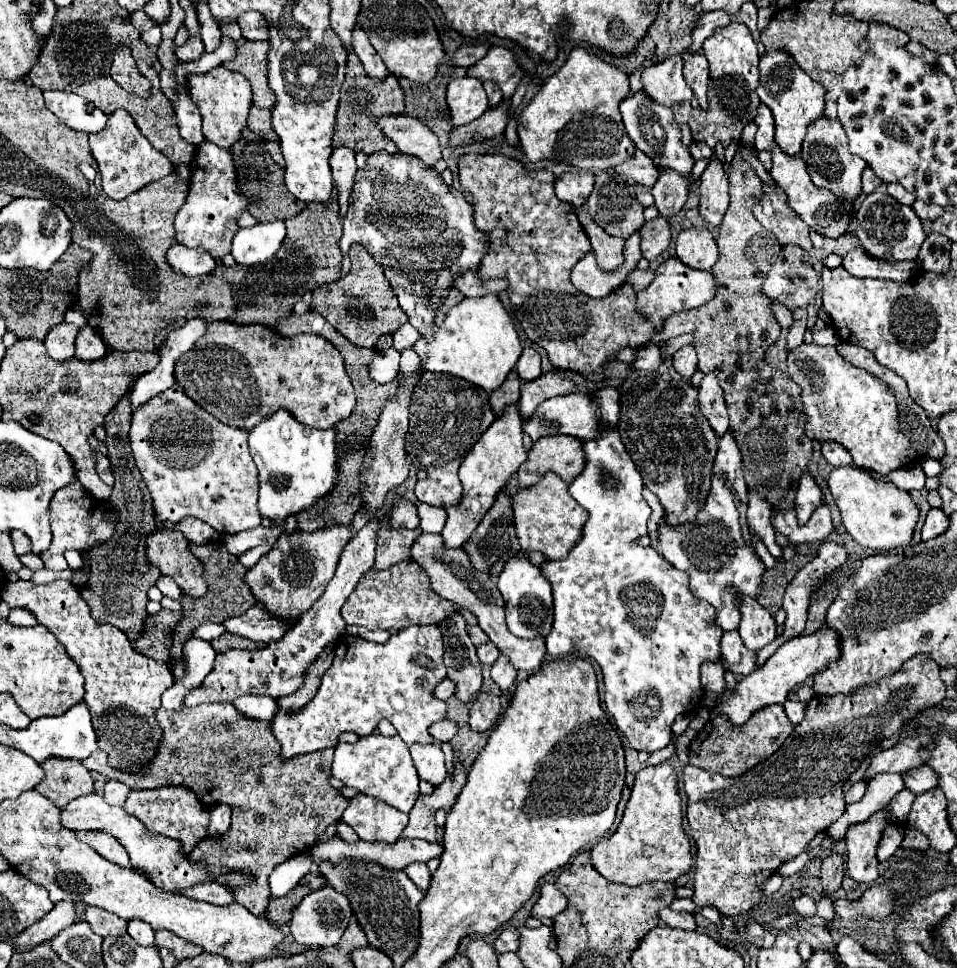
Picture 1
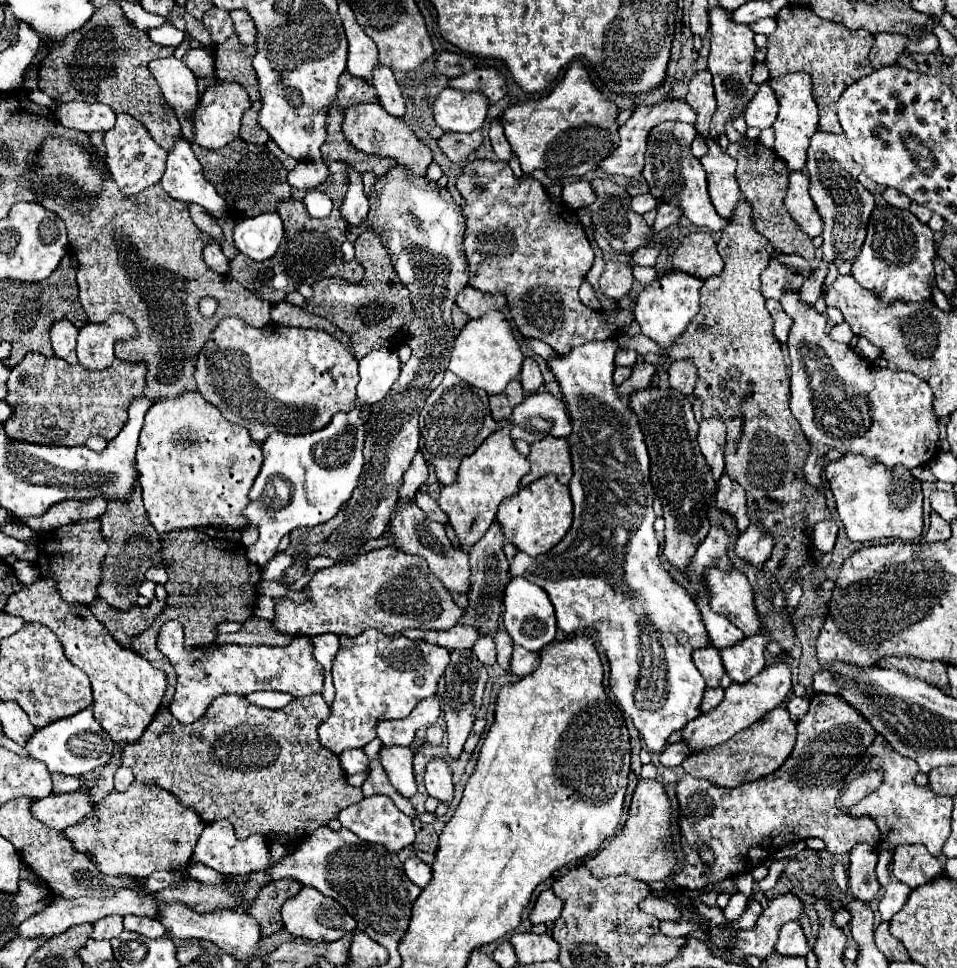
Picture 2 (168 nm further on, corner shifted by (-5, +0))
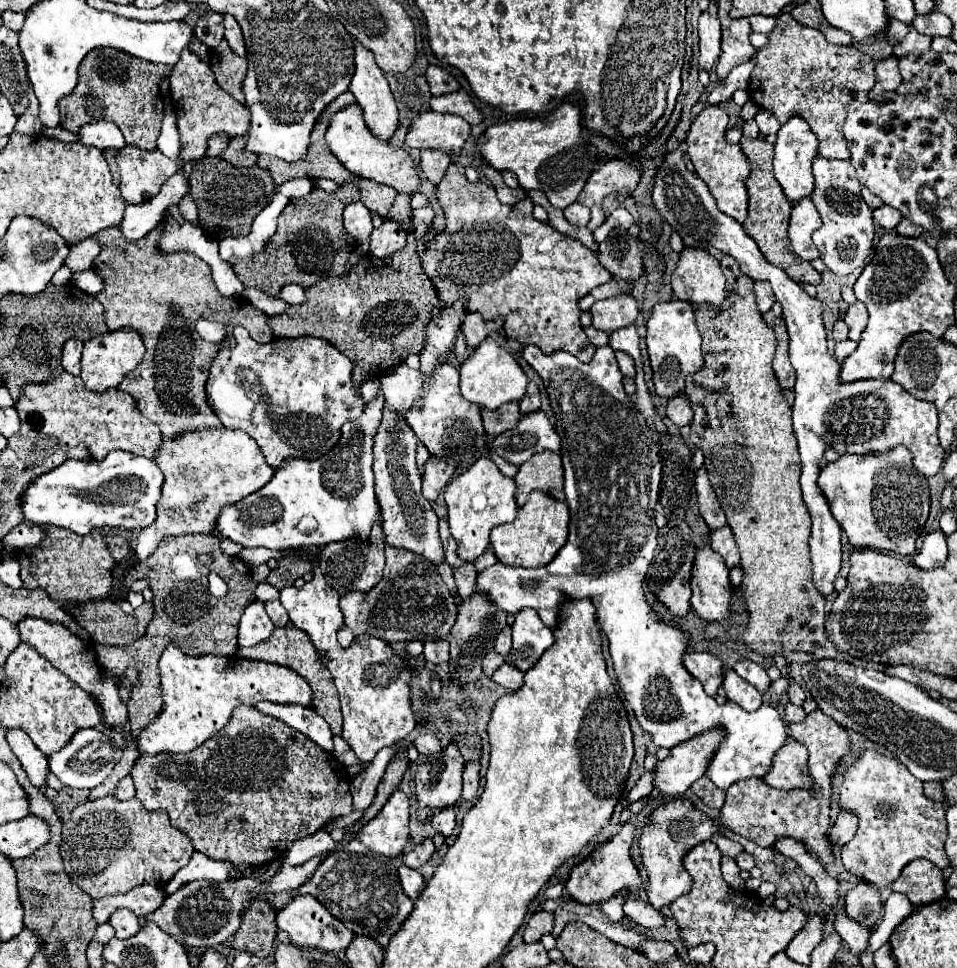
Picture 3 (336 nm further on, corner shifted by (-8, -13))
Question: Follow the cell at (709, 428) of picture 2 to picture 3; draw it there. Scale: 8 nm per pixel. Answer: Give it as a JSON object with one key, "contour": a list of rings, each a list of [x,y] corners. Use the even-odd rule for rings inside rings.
{"contour":[[[704,466],[696,472],[696,494],[698,494],[700,514],[702,514],[704,522],[710,526],[710,530],[726,526],[724,510],[722,510],[722,506],[720,506],[716,494],[714,494],[714,488],[710,486],[710,480],[708,480]]]}

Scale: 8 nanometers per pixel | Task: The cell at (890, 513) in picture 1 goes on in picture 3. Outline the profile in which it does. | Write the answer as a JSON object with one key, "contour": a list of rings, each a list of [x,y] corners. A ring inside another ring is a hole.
{"contour":[[[904,446],[894,448],[890,454],[868,454],[868,456],[840,456],[836,462],[826,464],[818,476],[818,486],[828,498],[830,510],[842,530],[846,532],[854,548],[870,548],[876,552],[896,552],[910,556],[916,550],[916,538],[924,530],[924,522],[930,510],[928,480],[912,468],[910,452]]]}

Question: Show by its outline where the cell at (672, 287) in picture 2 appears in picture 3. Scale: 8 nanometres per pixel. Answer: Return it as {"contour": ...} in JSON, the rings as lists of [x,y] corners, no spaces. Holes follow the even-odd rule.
{"contour":[[[672,298],[668,302],[658,302],[652,308],[650,320],[646,322],[646,344],[648,344],[650,364],[654,370],[656,392],[664,398],[672,398],[680,390],[684,390],[684,378],[692,372],[698,372],[704,364],[700,352],[702,336],[698,334],[694,306],[686,300]]]}

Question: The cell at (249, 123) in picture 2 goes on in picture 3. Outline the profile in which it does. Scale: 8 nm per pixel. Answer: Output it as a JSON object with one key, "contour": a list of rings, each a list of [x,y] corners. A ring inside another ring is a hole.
{"contour":[[[246,134],[238,136],[238,138],[232,138],[228,148],[222,152],[222,158],[226,162],[230,162],[232,166],[252,166],[256,164],[256,154],[250,154],[246,150]]]}

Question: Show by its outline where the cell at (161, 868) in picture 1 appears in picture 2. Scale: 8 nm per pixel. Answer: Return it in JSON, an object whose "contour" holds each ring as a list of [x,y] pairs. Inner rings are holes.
{"contour":[[[83,791],[63,793],[63,795],[49,795],[45,799],[31,803],[31,815],[45,823],[51,829],[63,831],[69,825],[75,825],[81,817],[91,813],[93,803],[89,801],[89,795]]]}

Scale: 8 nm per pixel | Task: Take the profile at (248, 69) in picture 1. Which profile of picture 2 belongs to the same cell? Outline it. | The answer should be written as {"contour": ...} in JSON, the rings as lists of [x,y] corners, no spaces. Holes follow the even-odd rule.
{"contour":[[[231,35],[225,43],[219,43],[215,49],[215,69],[217,77],[227,83],[239,83],[247,89],[249,99],[259,101],[259,89],[255,81],[255,71],[251,65],[251,57],[255,55],[253,45],[243,45],[235,35]]]}

